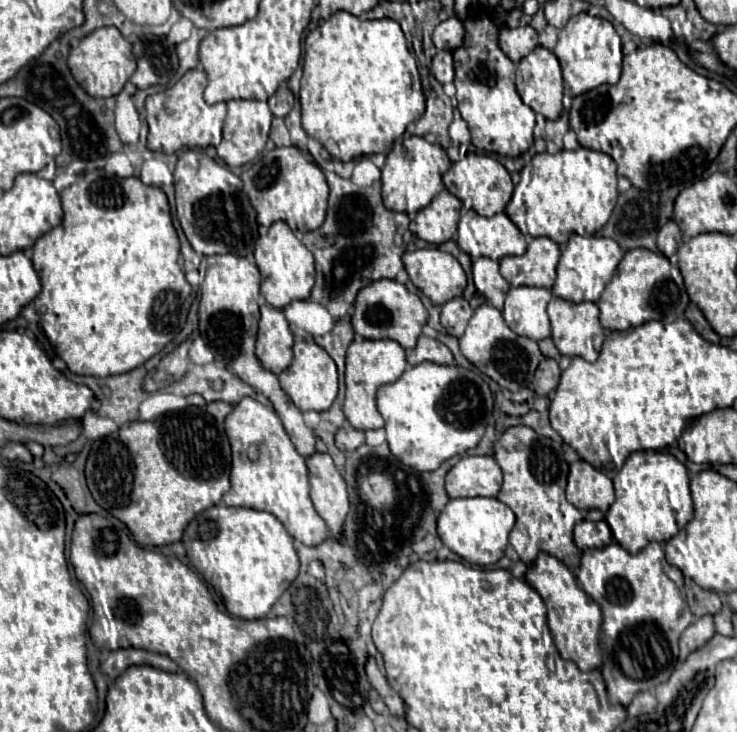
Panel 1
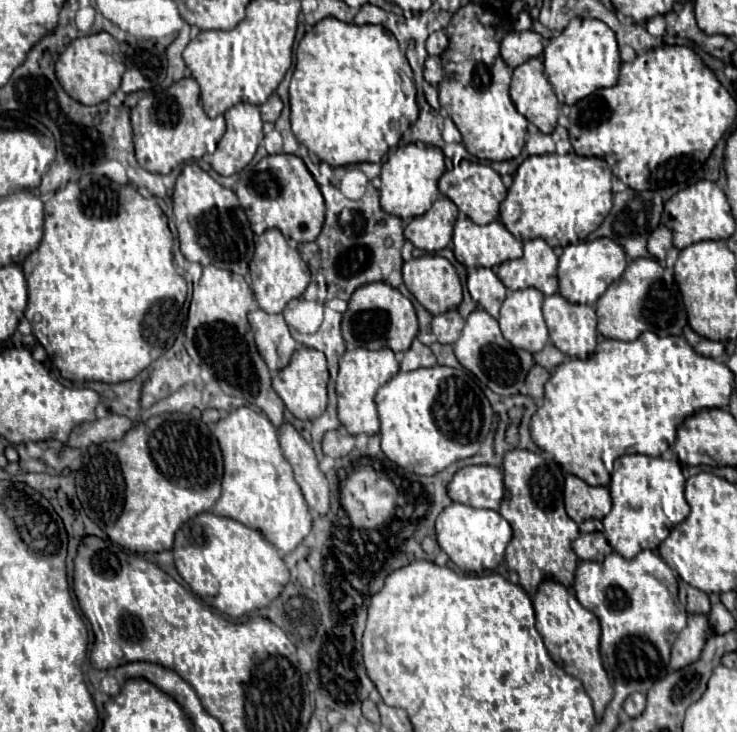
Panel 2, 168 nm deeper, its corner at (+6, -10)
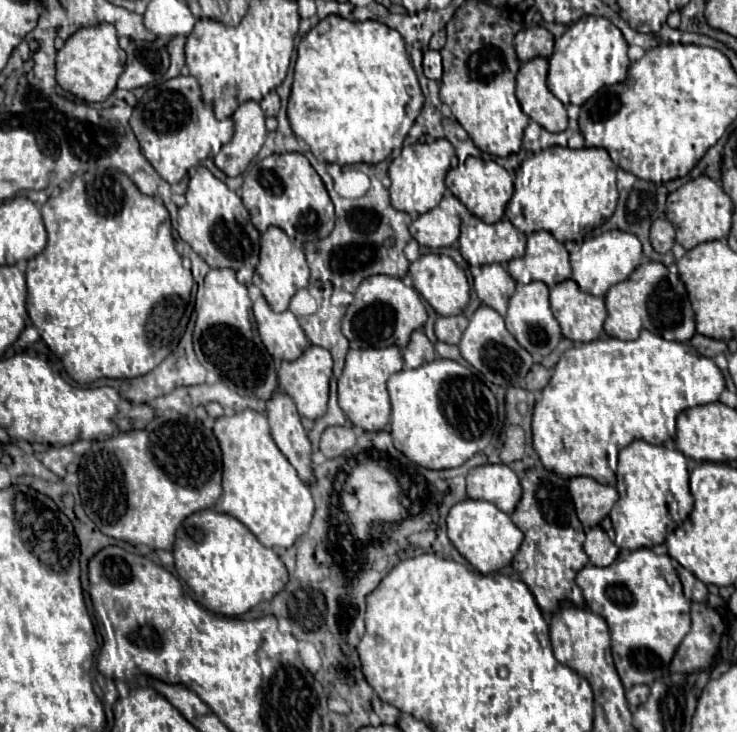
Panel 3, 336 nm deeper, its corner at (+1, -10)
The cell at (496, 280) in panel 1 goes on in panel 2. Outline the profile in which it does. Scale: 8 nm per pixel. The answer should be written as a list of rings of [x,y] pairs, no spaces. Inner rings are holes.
[[[475,268],[469,272],[467,278],[467,290],[471,298],[493,318],[499,318],[499,306],[505,300],[507,288],[503,282],[495,276],[491,268]]]

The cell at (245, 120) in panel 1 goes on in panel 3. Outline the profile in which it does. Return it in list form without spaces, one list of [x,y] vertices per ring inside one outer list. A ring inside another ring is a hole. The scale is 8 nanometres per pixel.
[[[248,100],[234,112],[234,136],[216,154],[214,162],[226,176],[242,174],[252,158],[260,152],[268,134],[264,126],[264,112],[258,102]]]

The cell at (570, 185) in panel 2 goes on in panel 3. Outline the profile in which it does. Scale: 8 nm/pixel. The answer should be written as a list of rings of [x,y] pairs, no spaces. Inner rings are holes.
[[[552,146],[530,156],[520,164],[514,180],[514,196],[506,206],[506,218],[524,234],[546,230],[560,242],[568,242],[568,240],[582,242],[582,238],[590,230],[594,230],[614,214],[616,202],[618,202],[616,166],[604,148],[572,150],[564,146]]]

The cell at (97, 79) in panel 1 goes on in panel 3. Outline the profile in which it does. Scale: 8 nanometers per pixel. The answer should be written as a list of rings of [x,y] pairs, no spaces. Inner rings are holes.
[[[98,24],[78,28],[56,54],[56,82],[70,94],[86,102],[104,102],[116,88],[116,80],[126,64],[126,52],[118,46],[114,26]]]

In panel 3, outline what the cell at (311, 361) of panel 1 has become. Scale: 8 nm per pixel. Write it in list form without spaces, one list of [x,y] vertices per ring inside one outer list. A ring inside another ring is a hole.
[[[310,346],[298,360],[282,362],[282,366],[278,370],[278,384],[286,394],[292,396],[300,416],[316,420],[316,418],[322,418],[322,414],[326,414],[330,376],[332,376],[330,352],[326,348],[320,348],[320,346]]]

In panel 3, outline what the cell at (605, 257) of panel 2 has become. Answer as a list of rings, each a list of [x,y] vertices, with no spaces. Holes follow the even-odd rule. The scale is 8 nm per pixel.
[[[608,230],[608,232],[602,232],[600,236],[594,236],[594,238],[588,238],[576,252],[570,254],[570,264],[572,264],[572,280],[578,282],[578,286],[588,292],[588,294],[594,294],[594,296],[604,296],[606,290],[612,286],[612,284],[618,284],[622,280],[626,280],[630,276],[630,272],[642,262],[642,244],[638,240],[636,234],[630,234],[630,232],[622,232],[622,230]]]

